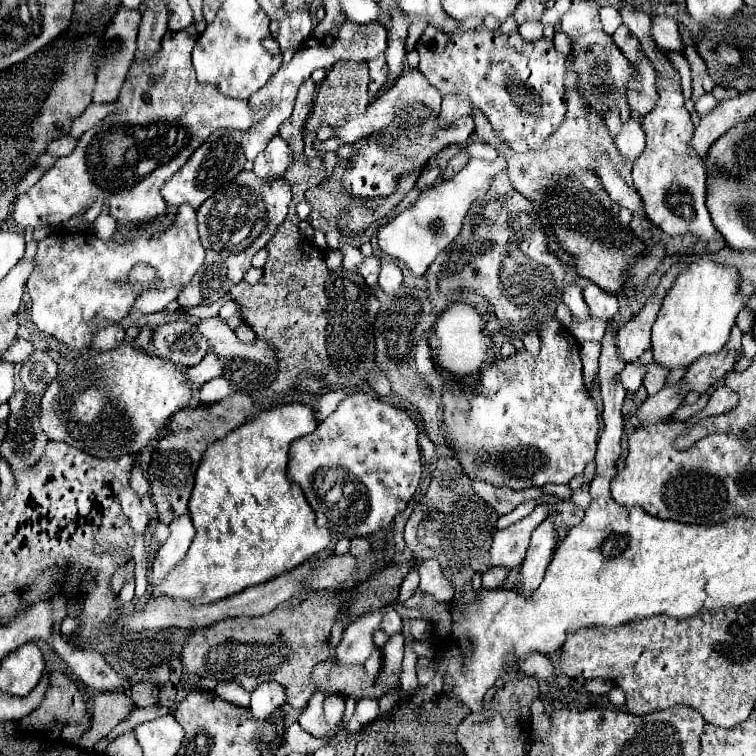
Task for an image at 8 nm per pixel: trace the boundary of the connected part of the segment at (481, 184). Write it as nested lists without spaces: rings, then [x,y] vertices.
[[[470,159],[460,173],[456,173],[448,181],[440,181],[436,187],[426,189],[410,209],[402,211],[394,221],[380,227],[378,231],[380,249],[388,257],[402,261],[414,275],[424,275],[428,265],[436,259],[436,255],[444,251],[454,241],[454,237],[458,237],[462,229],[462,219],[466,217],[474,199],[478,195],[484,195],[492,179],[500,175],[504,169],[506,169],[504,159],[498,159],[498,163]]]

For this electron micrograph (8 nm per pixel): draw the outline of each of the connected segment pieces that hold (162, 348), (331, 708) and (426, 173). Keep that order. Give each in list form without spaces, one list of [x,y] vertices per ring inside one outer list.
[[[186,319],[158,325],[152,333],[152,347],[158,357],[182,367],[198,365],[208,353],[208,341],[200,337],[196,327]]]
[[[338,694],[327,696],[323,703],[323,709],[326,722],[334,733],[338,732],[345,710],[345,697]]]
[[[428,165],[428,167],[422,171],[422,175],[418,177],[416,187],[422,191],[422,189],[426,189],[426,187],[434,185],[434,183],[436,183],[436,179],[438,179],[438,175],[440,175],[440,169],[438,169],[436,165]]]

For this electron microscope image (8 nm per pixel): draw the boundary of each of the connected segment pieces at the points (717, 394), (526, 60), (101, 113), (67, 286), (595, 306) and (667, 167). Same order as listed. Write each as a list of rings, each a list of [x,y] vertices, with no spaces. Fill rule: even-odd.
[[[720,387],[712,393],[708,405],[704,407],[704,417],[726,413],[726,411],[734,409],[734,405],[738,405],[736,393],[732,393],[732,389],[728,389],[728,387]]]
[[[458,29],[452,35],[452,41],[446,45],[446,51],[434,53],[426,45],[416,45],[420,53],[420,71],[426,75],[428,83],[436,87],[440,93],[460,93],[464,95],[472,107],[480,109],[488,121],[492,123],[498,139],[508,143],[516,151],[538,149],[542,141],[546,141],[562,124],[566,115],[566,97],[564,97],[564,75],[566,75],[566,59],[554,49],[554,43],[546,37],[526,43],[518,33],[504,35],[500,31],[488,29]]]
[[[90,103],[86,107],[86,111],[76,117],[76,121],[72,123],[72,129],[68,135],[72,137],[80,137],[84,131],[88,131],[90,127],[94,127],[96,123],[100,123],[106,115],[114,113],[116,111],[116,103],[104,103],[104,105],[96,105],[96,103]]]
[[[188,203],[178,207],[174,225],[158,235],[138,235],[132,241],[102,241],[96,235],[84,233],[58,233],[42,239],[38,243],[38,261],[32,277],[26,287],[32,297],[32,321],[34,325],[64,341],[72,349],[84,349],[92,341],[92,333],[98,327],[88,325],[92,319],[120,321],[128,315],[134,299],[140,295],[140,289],[128,283],[130,267],[136,263],[148,263],[156,267],[158,279],[152,287],[168,289],[176,285],[188,285],[194,273],[204,263],[204,247],[198,239],[196,227],[196,209]]]
[[[588,283],[584,287],[584,299],[590,307],[590,313],[602,321],[610,321],[618,311],[618,299],[612,293],[606,293],[594,283]]]
[[[658,81],[660,99],[656,107],[642,119],[646,133],[646,149],[632,169],[634,187],[644,201],[648,219],[668,235],[694,235],[704,241],[718,237],[706,209],[706,167],[700,157],[690,153],[694,133],[692,117],[684,107],[684,97],[676,81]]]

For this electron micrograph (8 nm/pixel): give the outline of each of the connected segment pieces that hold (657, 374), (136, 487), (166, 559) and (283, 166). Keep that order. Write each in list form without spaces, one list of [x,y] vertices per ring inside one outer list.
[[[646,349],[642,355],[640,355],[640,363],[644,363],[646,367],[646,377],[644,377],[644,387],[650,395],[658,393],[662,387],[664,387],[664,379],[668,375],[668,369],[664,367],[658,367],[654,361],[652,361],[652,351]]]
[[[138,465],[132,469],[130,487],[132,487],[132,491],[134,491],[140,499],[142,499],[144,495],[148,495],[148,491],[150,491],[150,483],[148,483],[148,479],[144,477],[144,473],[142,473],[142,469],[140,469]]]
[[[188,513],[170,523],[170,537],[162,543],[152,563],[150,581],[154,587],[158,587],[162,579],[168,575],[168,571],[172,571],[172,567],[178,565],[186,557],[186,551],[192,539],[194,539],[194,525]]]
[[[276,135],[268,143],[268,147],[256,155],[254,173],[260,179],[278,179],[286,173],[290,163],[292,163],[292,153],[288,149],[288,143]]]

